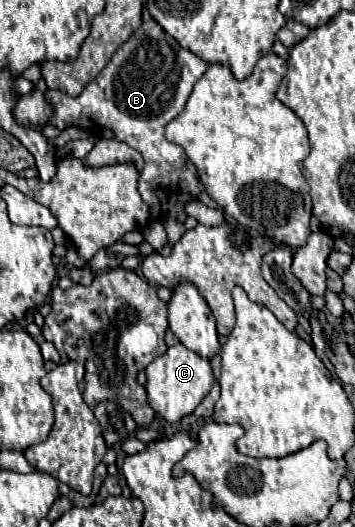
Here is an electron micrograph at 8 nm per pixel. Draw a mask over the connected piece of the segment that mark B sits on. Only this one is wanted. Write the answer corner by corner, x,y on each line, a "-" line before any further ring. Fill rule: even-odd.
145,20
141,28
137,28
133,36
115,50
111,62
77,98
59,90
47,90
47,100
55,108
49,124
61,130
67,126
79,126
95,136
103,136
103,126
109,126
117,140
135,148
145,160
139,176
139,194
149,206
149,216
157,222
185,222
185,206
205,188
199,180
197,168
185,156
185,150
167,142
165,124
183,112
193,84
205,74
205,70
205,60
181,48
155,20

